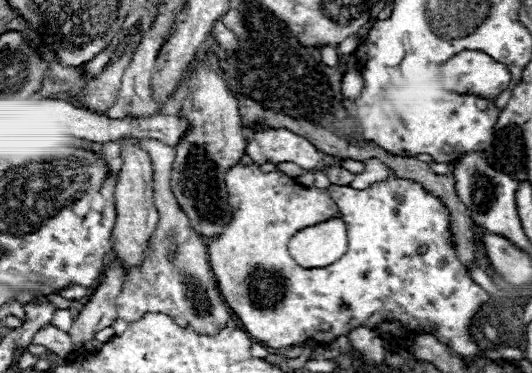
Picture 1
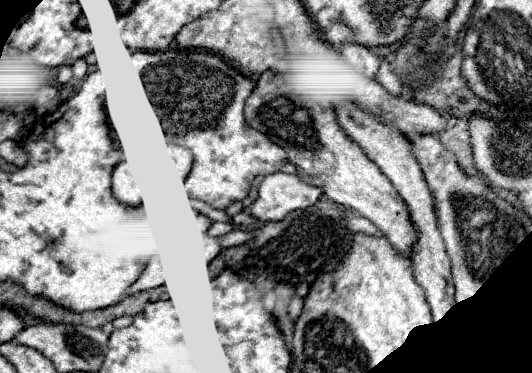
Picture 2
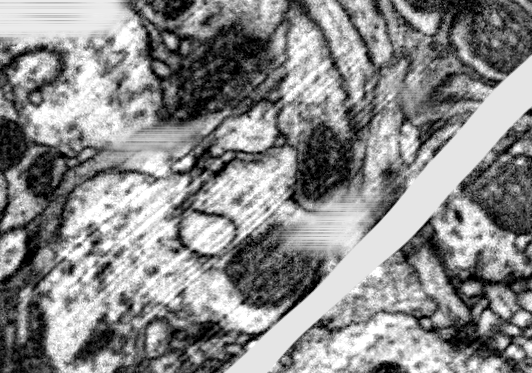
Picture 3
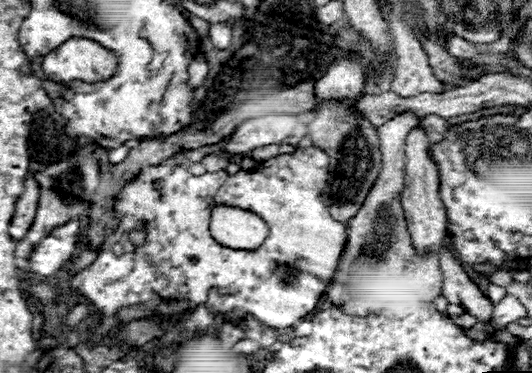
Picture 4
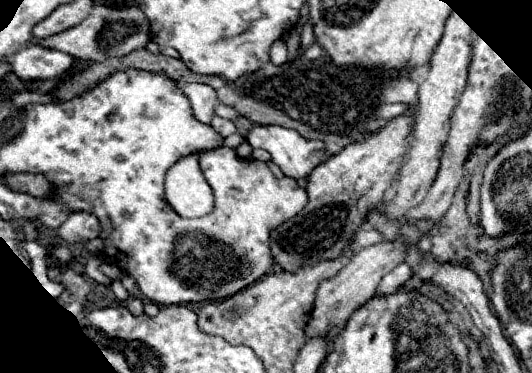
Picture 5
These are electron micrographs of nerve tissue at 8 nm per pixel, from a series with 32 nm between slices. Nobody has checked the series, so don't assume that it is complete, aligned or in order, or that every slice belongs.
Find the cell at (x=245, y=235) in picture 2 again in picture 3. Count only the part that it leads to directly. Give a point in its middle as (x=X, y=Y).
(x=182, y=150)

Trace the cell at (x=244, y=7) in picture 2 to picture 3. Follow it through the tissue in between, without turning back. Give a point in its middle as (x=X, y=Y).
(x=374, y=279)

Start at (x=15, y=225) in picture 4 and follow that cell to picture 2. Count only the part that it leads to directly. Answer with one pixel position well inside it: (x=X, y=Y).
(x=29, y=362)

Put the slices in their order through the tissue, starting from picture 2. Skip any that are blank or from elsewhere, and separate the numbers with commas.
2, 3, 5, 1, 4

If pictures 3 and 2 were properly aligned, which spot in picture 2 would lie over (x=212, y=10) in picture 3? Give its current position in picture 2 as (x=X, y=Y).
(x=345, y=297)

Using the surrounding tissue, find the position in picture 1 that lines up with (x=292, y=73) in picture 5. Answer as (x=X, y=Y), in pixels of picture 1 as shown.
(x=327, y=88)

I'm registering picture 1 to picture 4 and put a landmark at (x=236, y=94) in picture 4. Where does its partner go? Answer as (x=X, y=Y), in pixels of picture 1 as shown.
(x=317, y=111)

